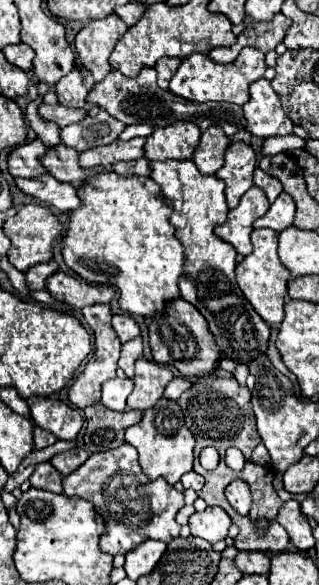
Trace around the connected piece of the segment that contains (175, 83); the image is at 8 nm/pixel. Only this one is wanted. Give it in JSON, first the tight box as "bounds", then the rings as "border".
{"bounds":[170,47,266,105],"border":[[[246,47],[240,51],[238,59],[232,63],[214,63],[208,55],[202,53],[194,53],[192,57],[182,59],[178,71],[174,73],[172,81],[170,81],[170,91],[188,99],[188,101],[196,101],[196,103],[206,103],[206,101],[228,101],[228,103],[236,103],[236,105],[244,105],[250,97],[248,97],[248,85],[258,81],[260,77],[264,77],[266,71],[266,63],[264,63],[264,53],[260,53],[258,49]]]}

